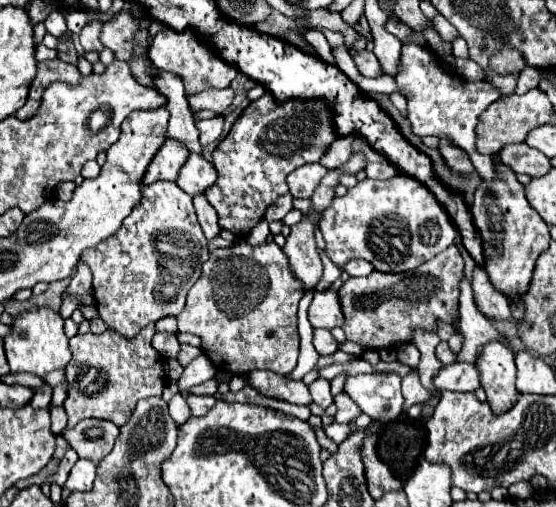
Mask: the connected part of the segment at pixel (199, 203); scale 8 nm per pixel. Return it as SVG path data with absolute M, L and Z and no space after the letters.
M204 196L200 198L194 198L194 208L196 208L196 214L198 214L198 222L204 230L204 236L206 240L214 240L220 236L220 226L218 226L218 214L216 210L212 210L212 206L208 206L208 200Z

